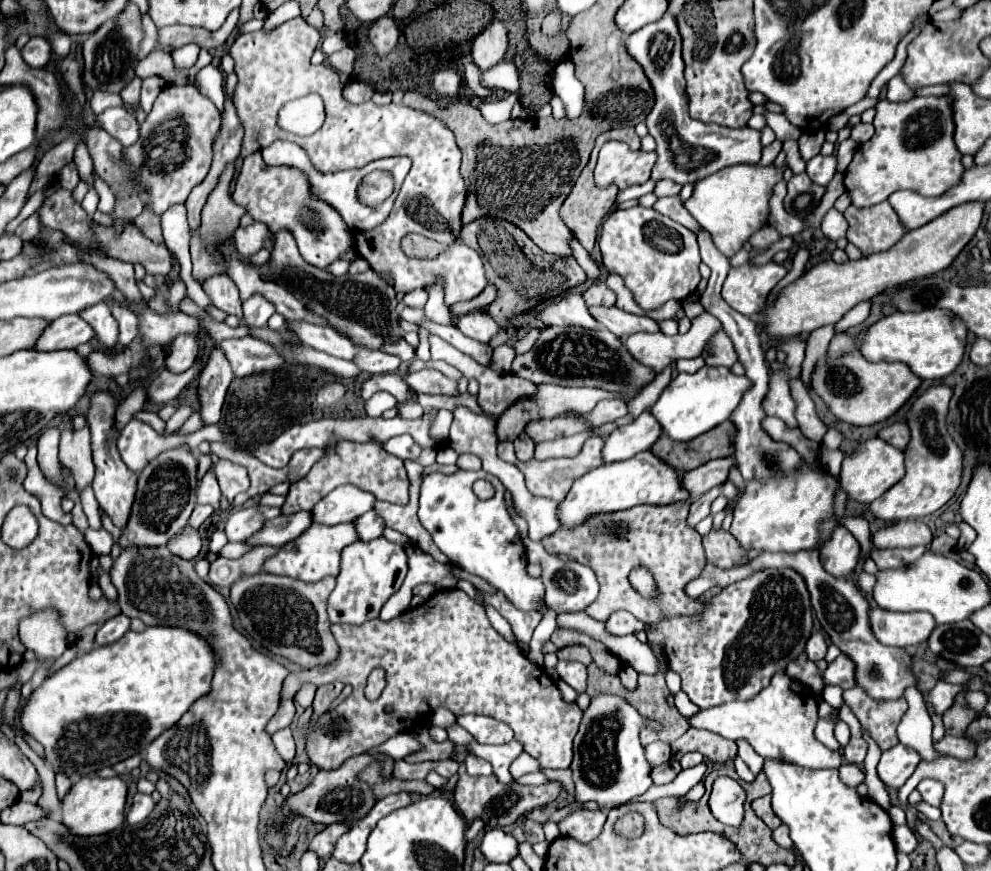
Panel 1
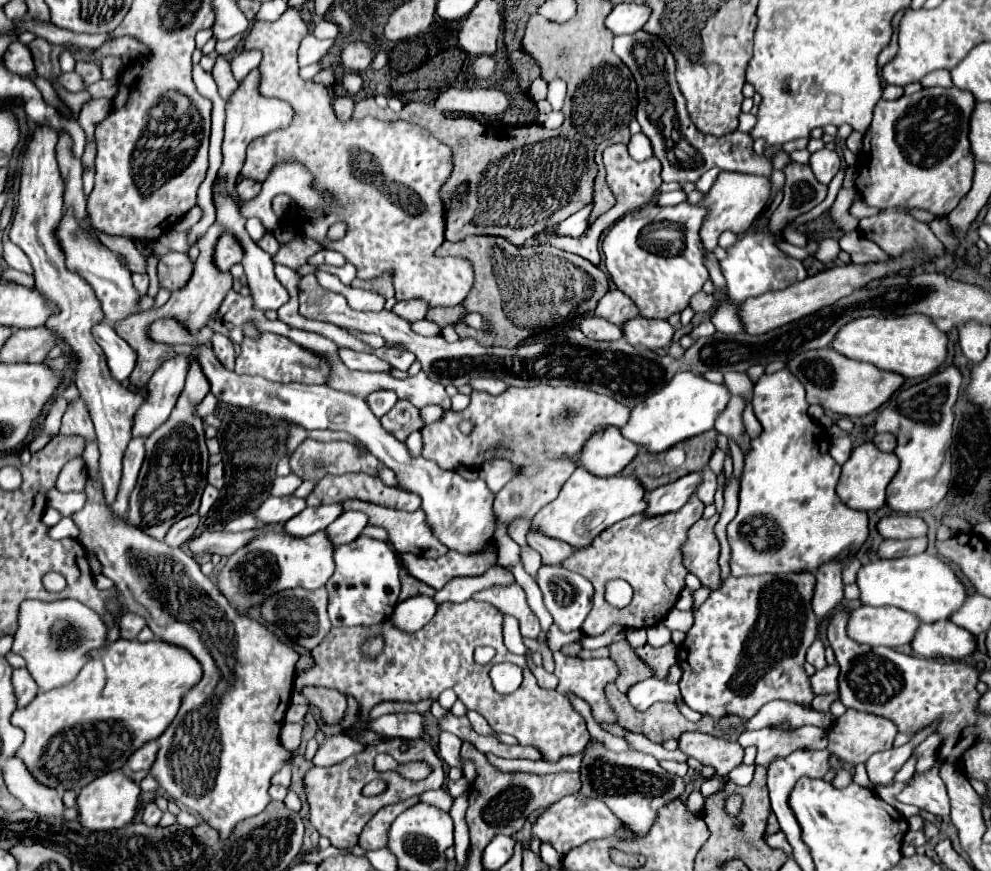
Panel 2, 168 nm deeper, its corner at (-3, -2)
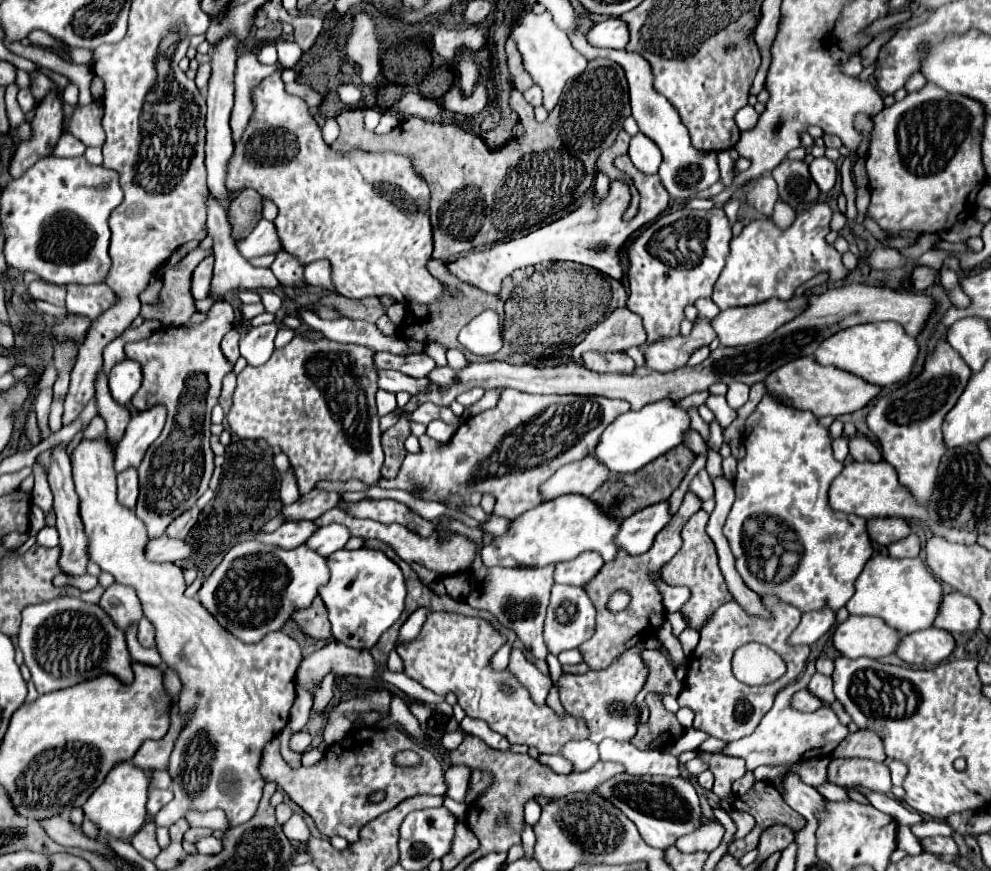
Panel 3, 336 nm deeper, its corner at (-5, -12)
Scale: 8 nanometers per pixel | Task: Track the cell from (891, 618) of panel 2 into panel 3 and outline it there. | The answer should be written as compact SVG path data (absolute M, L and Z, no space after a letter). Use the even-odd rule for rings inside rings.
M849 616L837 626L833 644L847 658L883 658L895 652L903 634L875 616Z

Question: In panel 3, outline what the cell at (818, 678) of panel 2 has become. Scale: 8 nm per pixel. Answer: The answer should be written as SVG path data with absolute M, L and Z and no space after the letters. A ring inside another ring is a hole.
M801 688L799 692L793 694L793 708L801 710L801 712L815 712L819 708L823 708L823 700L815 698L815 694L811 694L807 688Z

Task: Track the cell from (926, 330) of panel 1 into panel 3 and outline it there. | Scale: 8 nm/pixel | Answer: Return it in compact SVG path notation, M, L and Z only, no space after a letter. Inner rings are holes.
M875 322L875 324L859 324L839 334L827 338L819 350L815 352L815 360L823 366L837 366L859 378L877 384L891 386L895 382L903 382L911 376L913 364L919 356L919 344L913 336L903 332L903 328L895 322Z

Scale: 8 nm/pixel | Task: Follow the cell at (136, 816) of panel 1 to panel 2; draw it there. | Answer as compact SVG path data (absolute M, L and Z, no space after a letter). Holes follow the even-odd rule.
M149 802L149 804L145 806L145 810L143 810L143 822L145 822L147 826L157 826L159 820L161 820L161 810L157 808L155 802Z

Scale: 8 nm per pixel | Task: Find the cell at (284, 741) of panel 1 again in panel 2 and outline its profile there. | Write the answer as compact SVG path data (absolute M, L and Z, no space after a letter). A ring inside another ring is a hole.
M287 722L287 724L283 724L283 728L281 728L281 736L279 736L279 740L281 740L281 744L287 748L287 750L297 750L297 746L301 744L301 734L303 734L303 724L291 724L291 722Z

